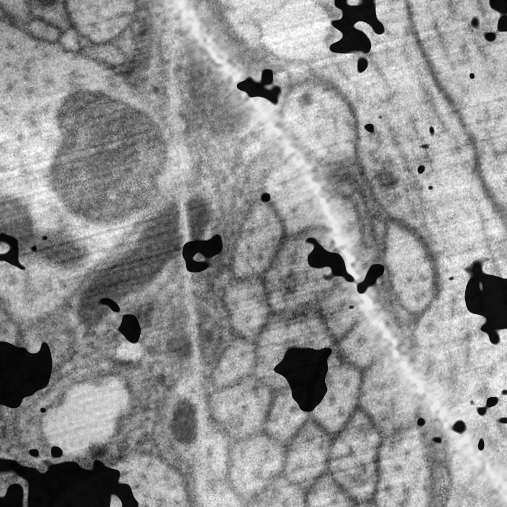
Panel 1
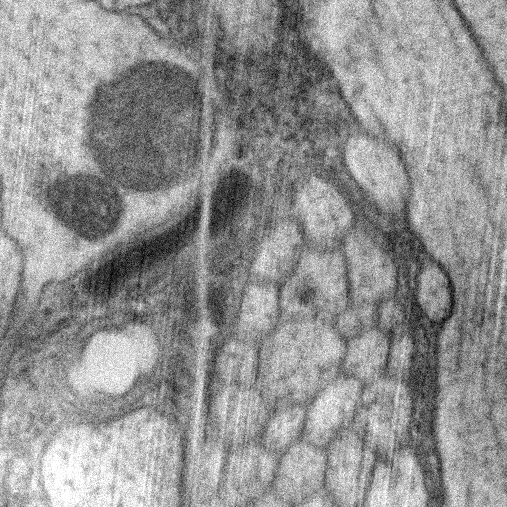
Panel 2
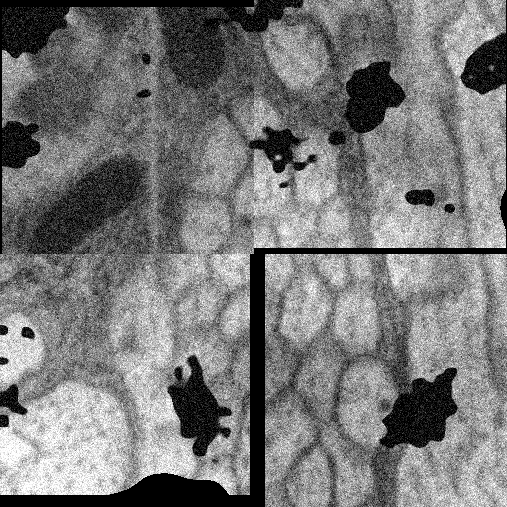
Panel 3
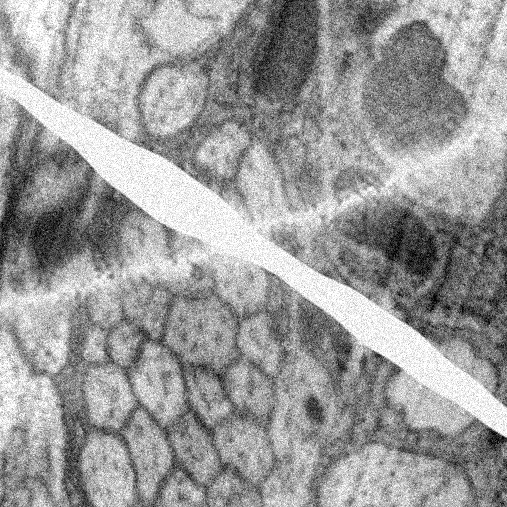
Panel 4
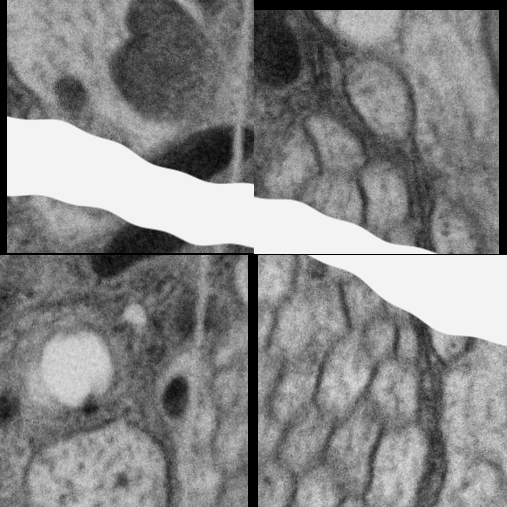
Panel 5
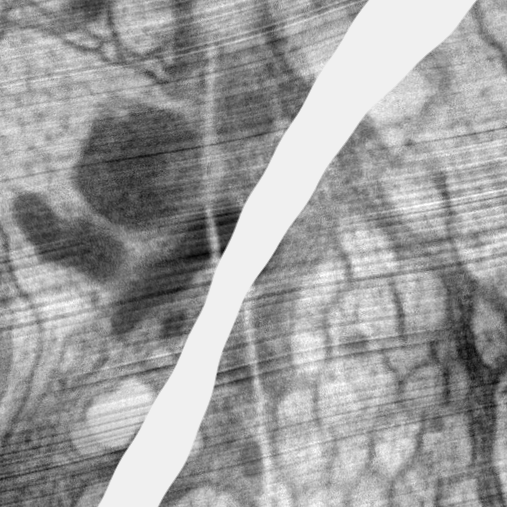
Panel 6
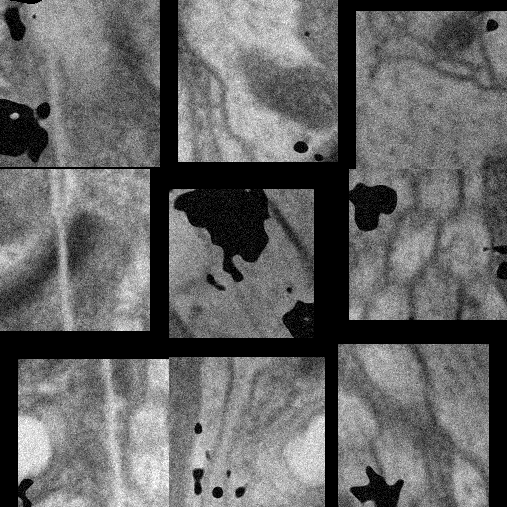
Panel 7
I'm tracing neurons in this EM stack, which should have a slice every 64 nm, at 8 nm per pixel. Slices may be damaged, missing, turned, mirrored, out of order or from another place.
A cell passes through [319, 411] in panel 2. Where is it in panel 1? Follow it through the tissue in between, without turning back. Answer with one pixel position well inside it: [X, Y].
[336, 397]

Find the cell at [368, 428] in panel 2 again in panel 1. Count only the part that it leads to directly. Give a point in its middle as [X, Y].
[389, 397]

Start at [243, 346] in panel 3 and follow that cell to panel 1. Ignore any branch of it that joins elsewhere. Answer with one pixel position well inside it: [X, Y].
[310, 455]

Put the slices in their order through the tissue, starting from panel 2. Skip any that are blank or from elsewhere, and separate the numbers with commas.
2, 7, 6, 1, 5, 4, 3

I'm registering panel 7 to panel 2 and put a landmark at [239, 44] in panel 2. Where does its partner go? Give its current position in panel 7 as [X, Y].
[85, 91]

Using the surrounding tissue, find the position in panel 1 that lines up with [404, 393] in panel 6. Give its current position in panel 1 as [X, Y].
[342, 356]

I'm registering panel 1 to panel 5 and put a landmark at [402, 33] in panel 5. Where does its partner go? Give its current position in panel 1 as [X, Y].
[328, 37]

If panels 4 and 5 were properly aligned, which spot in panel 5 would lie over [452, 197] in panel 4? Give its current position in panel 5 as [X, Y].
[85, 213]

